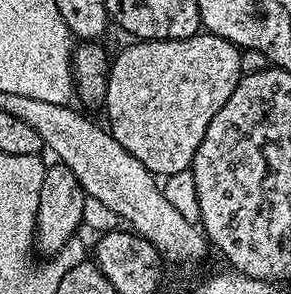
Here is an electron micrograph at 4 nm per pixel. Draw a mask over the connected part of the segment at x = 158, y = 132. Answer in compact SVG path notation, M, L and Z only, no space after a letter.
M200 32L191 38L160 38L158 40L135 40L119 55L114 55L111 76L107 81L106 125L111 135L129 152L137 156L145 168L156 176L166 176L190 170L191 161L205 140L205 130L209 120L221 112L221 106L237 88L244 72L241 68L241 50L229 40Z

